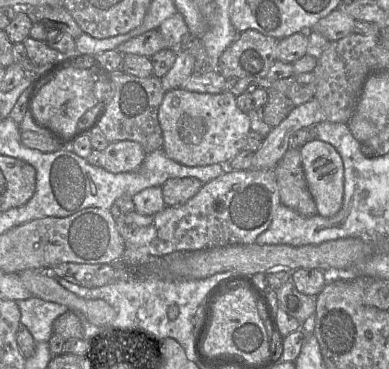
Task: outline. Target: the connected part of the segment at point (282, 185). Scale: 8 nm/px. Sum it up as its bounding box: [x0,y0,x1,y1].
[275,149,318,217]

